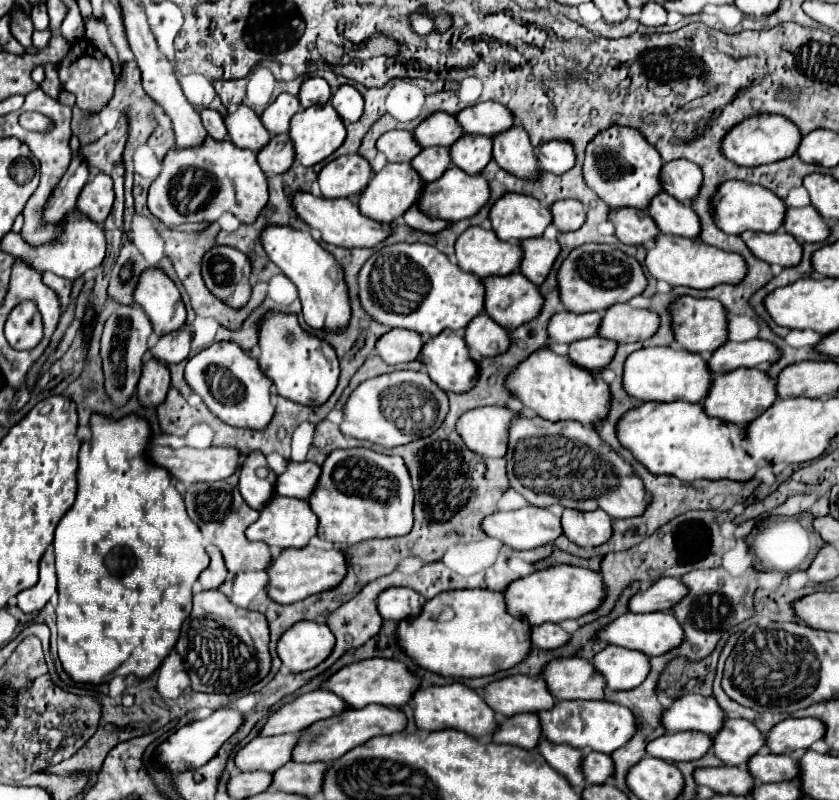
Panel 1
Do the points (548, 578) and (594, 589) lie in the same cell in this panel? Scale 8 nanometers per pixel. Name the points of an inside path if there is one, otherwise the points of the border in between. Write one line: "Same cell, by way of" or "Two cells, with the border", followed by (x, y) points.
Same cell, by way of (571, 570)

